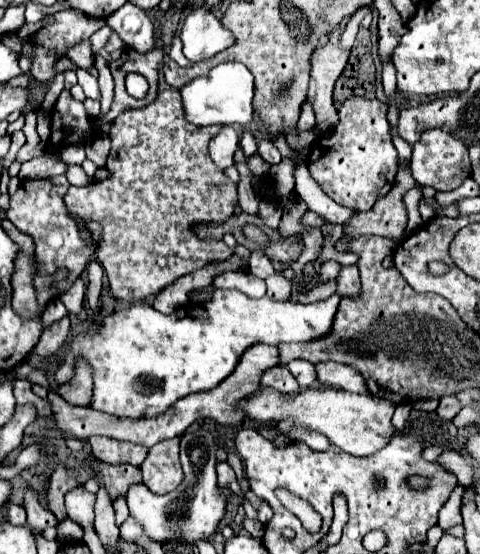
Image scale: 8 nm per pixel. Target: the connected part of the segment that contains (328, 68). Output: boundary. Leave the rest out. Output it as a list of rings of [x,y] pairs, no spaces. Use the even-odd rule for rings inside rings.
[[[344,24],[330,32],[326,46],[318,48],[312,56],[312,78],[306,100],[314,106],[316,112],[316,130],[332,130],[338,122],[336,108],[332,104],[332,88],[342,70],[348,64],[350,50],[340,46]]]

